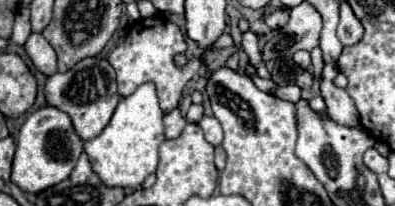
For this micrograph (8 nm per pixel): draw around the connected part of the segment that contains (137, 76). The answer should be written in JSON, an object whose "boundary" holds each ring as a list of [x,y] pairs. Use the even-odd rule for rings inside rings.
{"boundary":[[[153,16],[153,18],[143,18],[137,20],[127,38],[123,40],[123,44],[119,44],[111,54],[109,54],[109,62],[117,72],[117,84],[119,84],[119,94],[121,96],[129,96],[131,92],[135,92],[135,88],[143,82],[155,82],[157,84],[157,96],[159,96],[159,104],[163,108],[163,112],[171,112],[173,108],[179,106],[183,88],[187,86],[187,82],[193,78],[193,74],[201,68],[203,60],[191,60],[185,66],[175,66],[175,56],[177,54],[185,54],[187,44],[185,38],[179,30],[177,24],[169,22],[163,16]]]}

